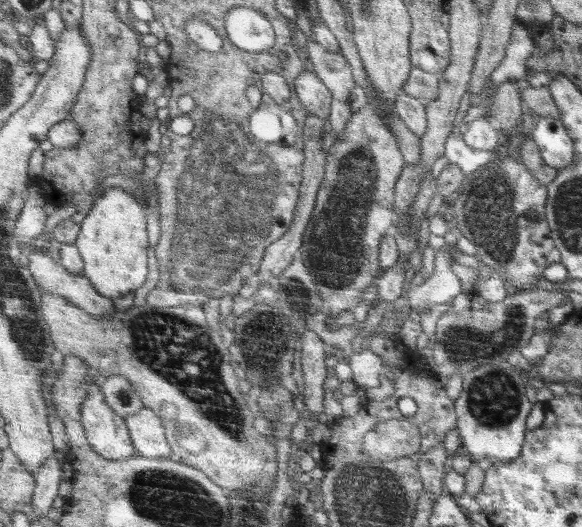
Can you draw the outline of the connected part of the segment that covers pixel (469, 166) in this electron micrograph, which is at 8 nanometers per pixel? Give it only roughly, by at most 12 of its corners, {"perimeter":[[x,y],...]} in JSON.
{"perimeter":[[451,133],[444,156],[467,178],[486,168],[500,150],[477,150]]}

